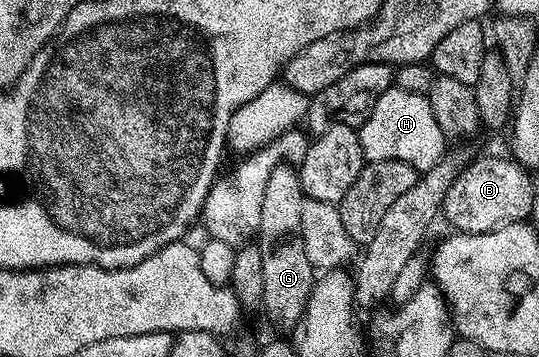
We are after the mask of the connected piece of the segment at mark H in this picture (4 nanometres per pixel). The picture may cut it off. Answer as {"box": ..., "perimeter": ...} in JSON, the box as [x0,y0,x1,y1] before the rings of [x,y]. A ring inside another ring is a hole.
{"box":[359,87,447,175],"perimeter":[[[396,87],[379,95],[367,123],[361,125],[359,136],[366,162],[402,161],[415,167],[421,175],[442,164],[444,157],[441,156],[447,148],[443,131],[439,131],[439,123],[435,123],[435,111],[431,111],[428,96]]]}

